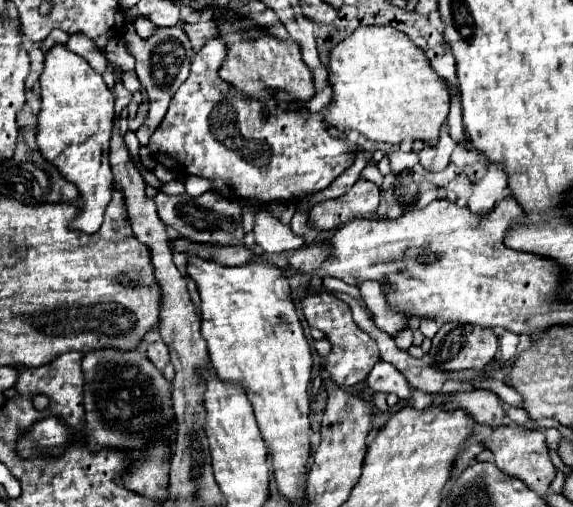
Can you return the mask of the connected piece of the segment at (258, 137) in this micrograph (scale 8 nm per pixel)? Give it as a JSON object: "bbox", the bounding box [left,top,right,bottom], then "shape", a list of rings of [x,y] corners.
{"bbox":[149,39,355,203],"shape":[[[211,39],[193,57],[191,75],[173,95],[163,123],[151,137],[149,149],[161,165],[181,167],[189,175],[209,179],[221,197],[253,203],[301,201],[329,187],[353,165],[355,147],[331,137],[321,123],[321,113],[301,115],[275,99],[259,103],[247,97],[219,77],[223,59],[225,43],[221,39]]]}

